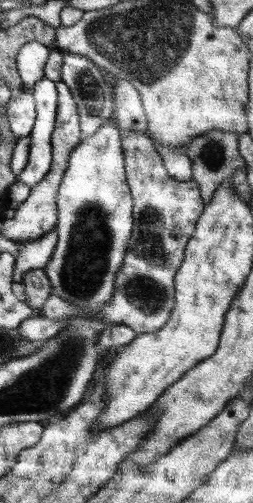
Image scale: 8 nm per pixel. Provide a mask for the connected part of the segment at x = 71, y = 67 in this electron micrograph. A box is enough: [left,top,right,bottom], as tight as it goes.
[61,51,114,139]

